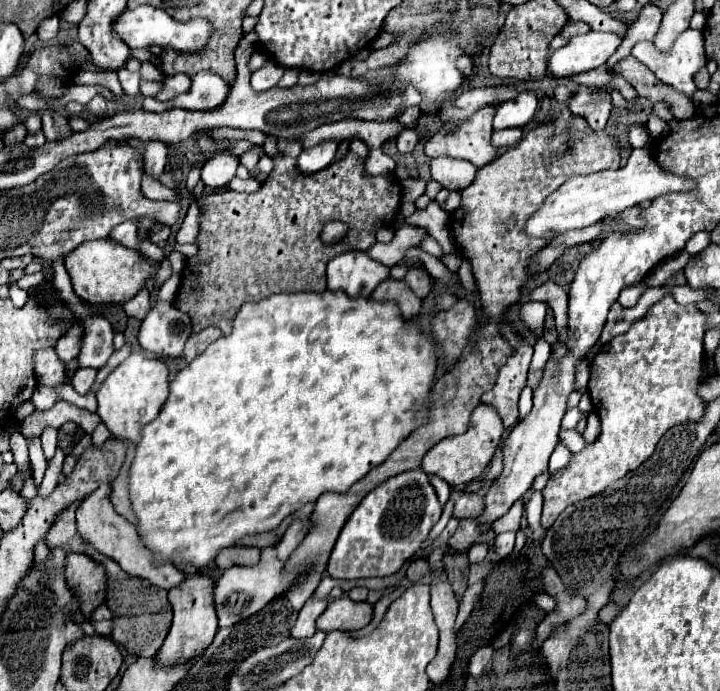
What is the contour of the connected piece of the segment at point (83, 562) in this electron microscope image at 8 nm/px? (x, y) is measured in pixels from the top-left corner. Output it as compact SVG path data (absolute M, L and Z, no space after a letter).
M71 552L67 556L65 576L67 576L69 588L73 588L81 600L83 616L91 620L91 614L95 612L95 608L99 608L107 596L105 568L93 558L89 558L87 554Z

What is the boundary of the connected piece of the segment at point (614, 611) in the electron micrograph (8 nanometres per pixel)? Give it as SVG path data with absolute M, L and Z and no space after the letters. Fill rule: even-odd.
M610 602L600 610L598 614L598 619L602 623L610 624L617 616L618 612L619 612L619 609L617 605L613 602Z

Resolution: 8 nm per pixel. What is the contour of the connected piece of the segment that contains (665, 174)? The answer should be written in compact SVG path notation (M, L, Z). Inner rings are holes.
M639 148L631 152L627 166L619 170L605 170L589 176L575 176L569 182L565 182L559 190L555 190L545 200L541 210L537 210L533 218L529 218L529 224L525 224L525 232L529 236L545 236L549 232L563 234L573 228L585 228L599 220L613 218L621 214L625 208L639 206L641 202L647 202L647 200L651 202L653 198L659 198L663 194L689 192L695 186L697 184L691 178L679 178L677 174L663 170L647 148Z

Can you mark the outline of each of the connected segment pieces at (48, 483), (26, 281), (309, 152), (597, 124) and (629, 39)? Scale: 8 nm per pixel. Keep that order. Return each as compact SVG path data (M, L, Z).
M57 450L55 458L53 458L51 466L47 468L47 472L45 472L45 478L43 478L41 486L39 486L39 494L41 494L43 498L47 498L47 496L49 496L49 494L55 490L55 486L57 486L57 474L61 472L63 458L65 458L65 452L63 452L63 450Z
M39 271L34 274L25 275L26 277L23 277L19 279L16 284L19 288L23 290L28 290L29 288L33 288L39 285L44 280L44 275L42 274L42 271Z
M335 140L321 142L321 144L317 144L317 146L305 148L305 150L299 154L297 166L299 166L299 170L303 170L305 174L313 174L313 172L317 172L317 170L327 168L327 166L335 160L335 152L337 152L337 142L335 142Z
M579 86L569 100L569 110L585 118L593 130L603 130L611 116L612 101L609 95L597 96L597 90L596 87Z
M649 2L647 6L643 6L641 12L639 12L639 16L637 16L637 22L633 22L633 24L629 26L629 30L627 30L621 46L619 46L617 52L607 60L607 66L613 68L613 64L615 64L617 60L625 58L625 56L631 52L631 48L633 48L635 42L639 42L639 40L651 40L651 38L657 34L661 20L662 11L659 10L655 4Z

